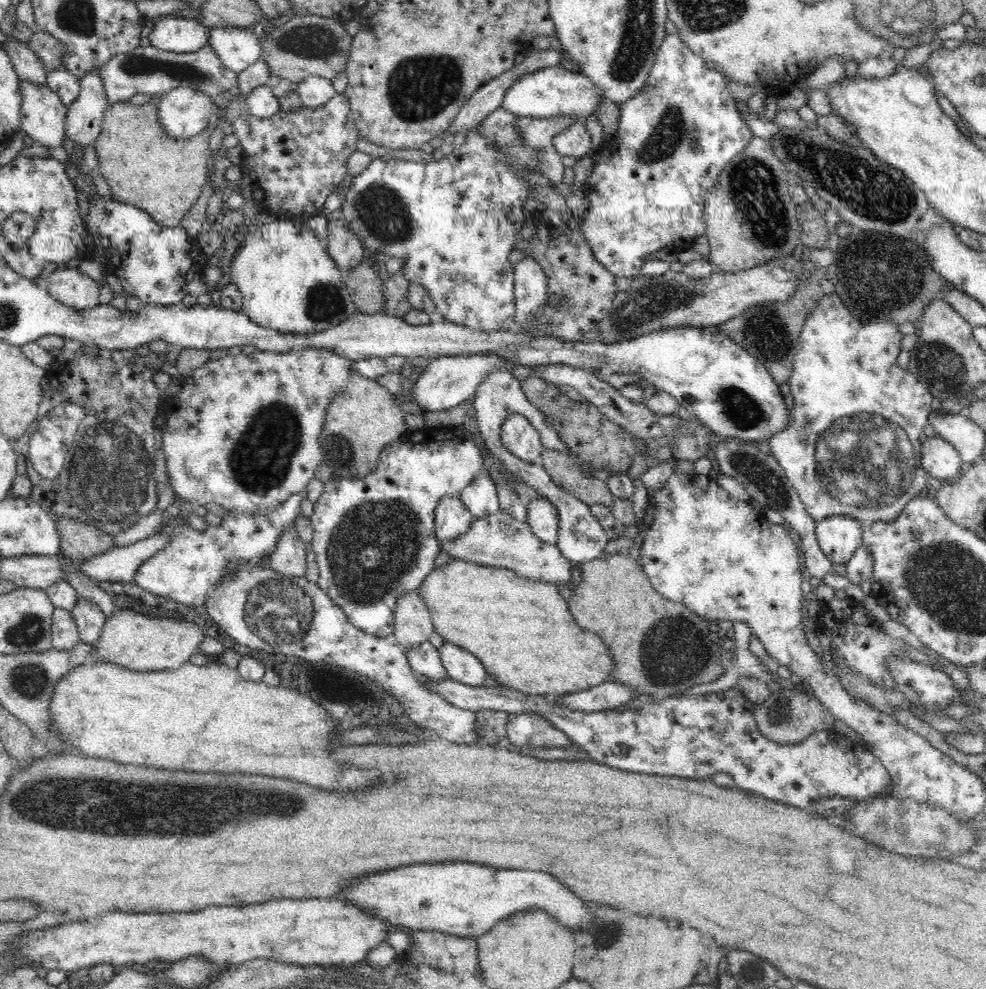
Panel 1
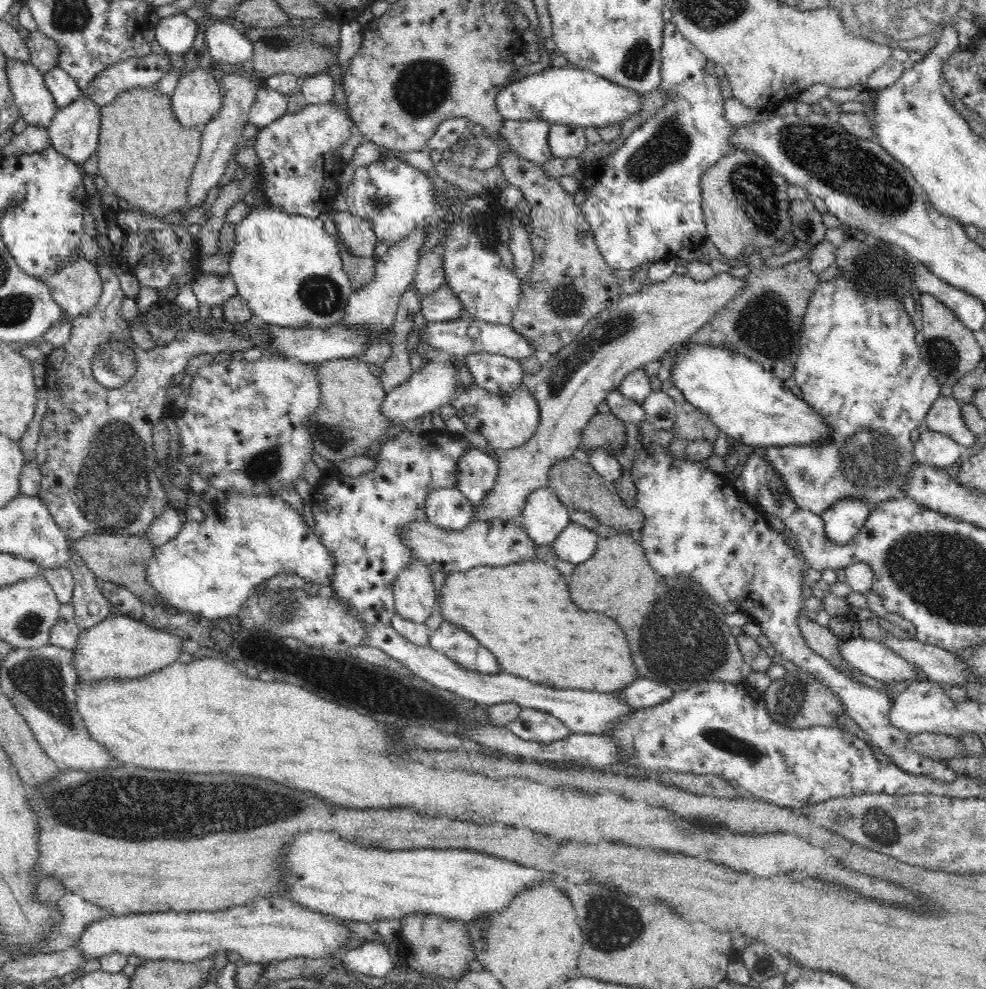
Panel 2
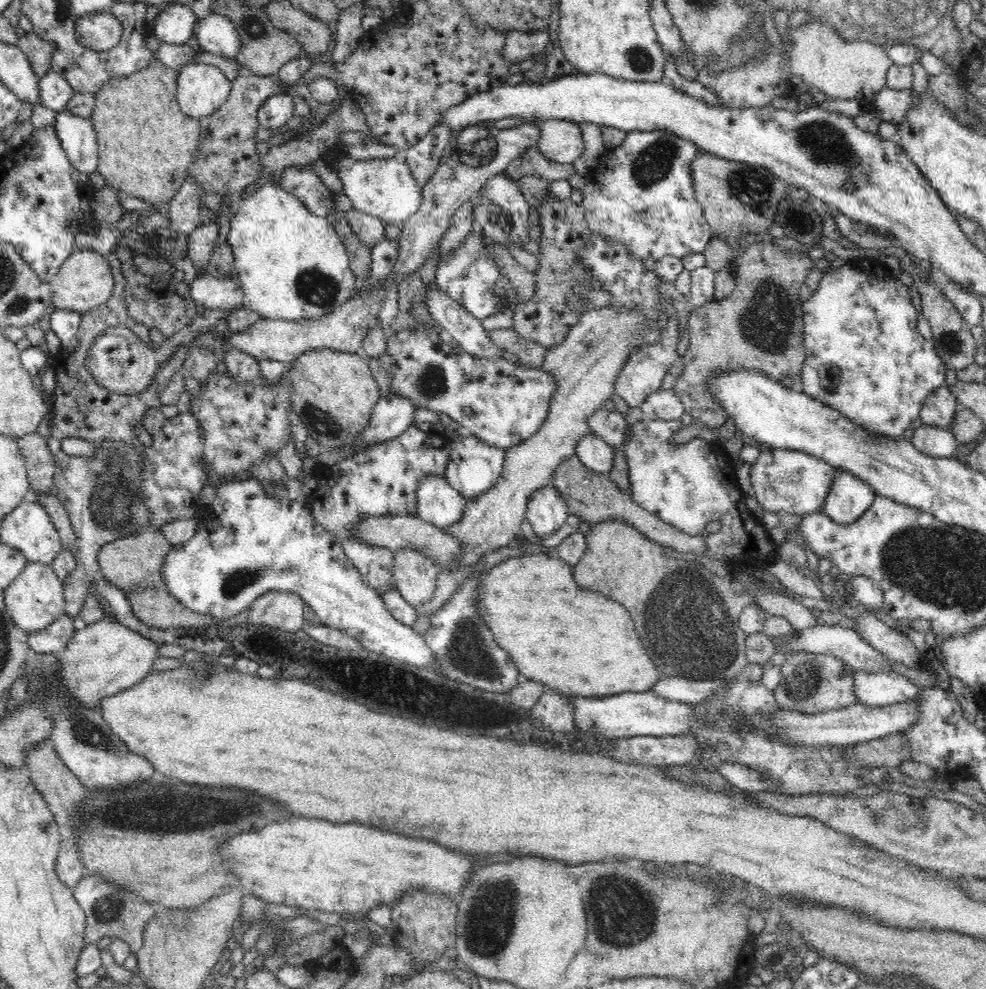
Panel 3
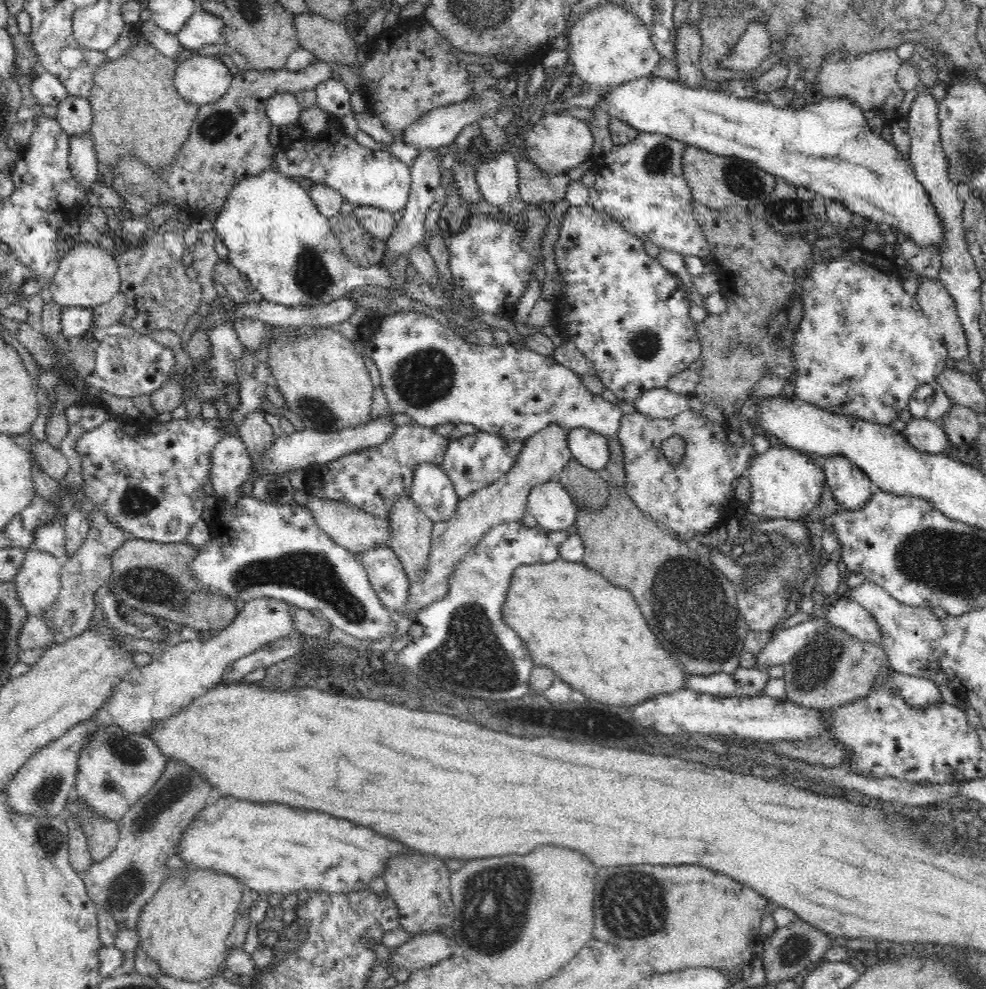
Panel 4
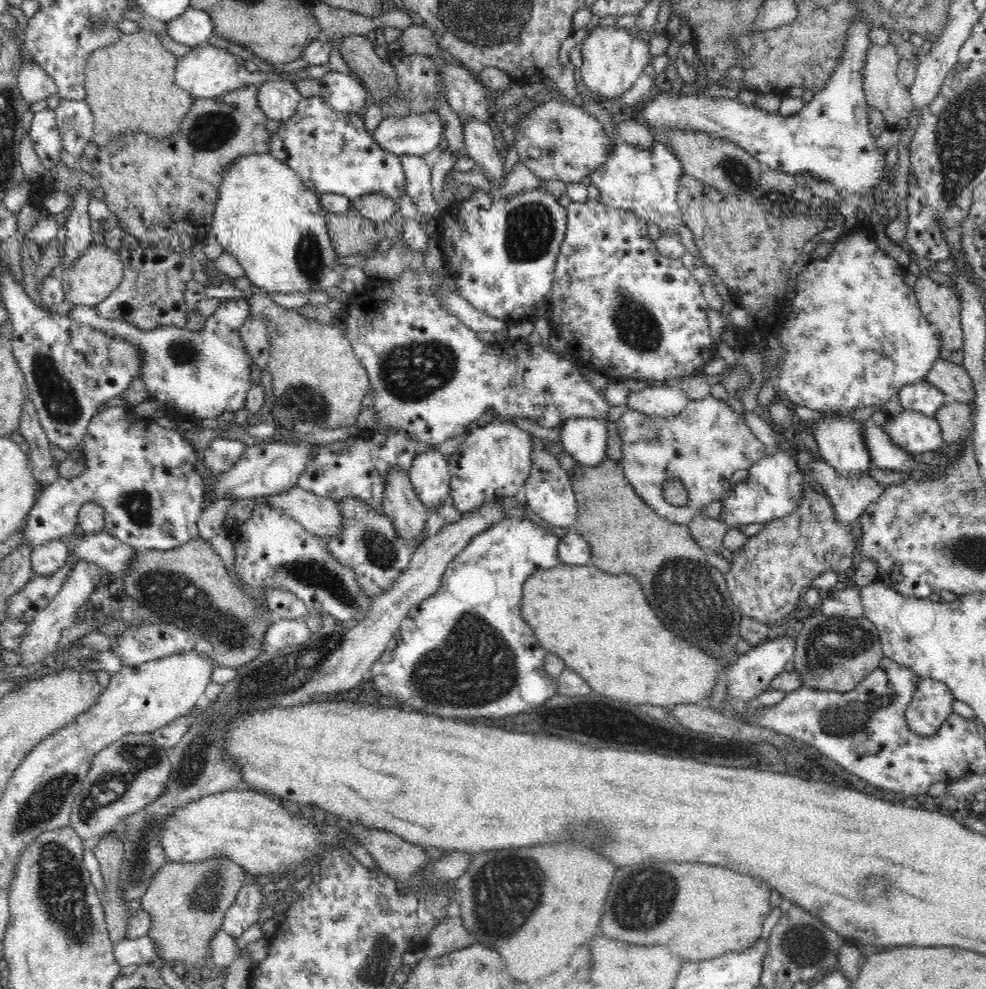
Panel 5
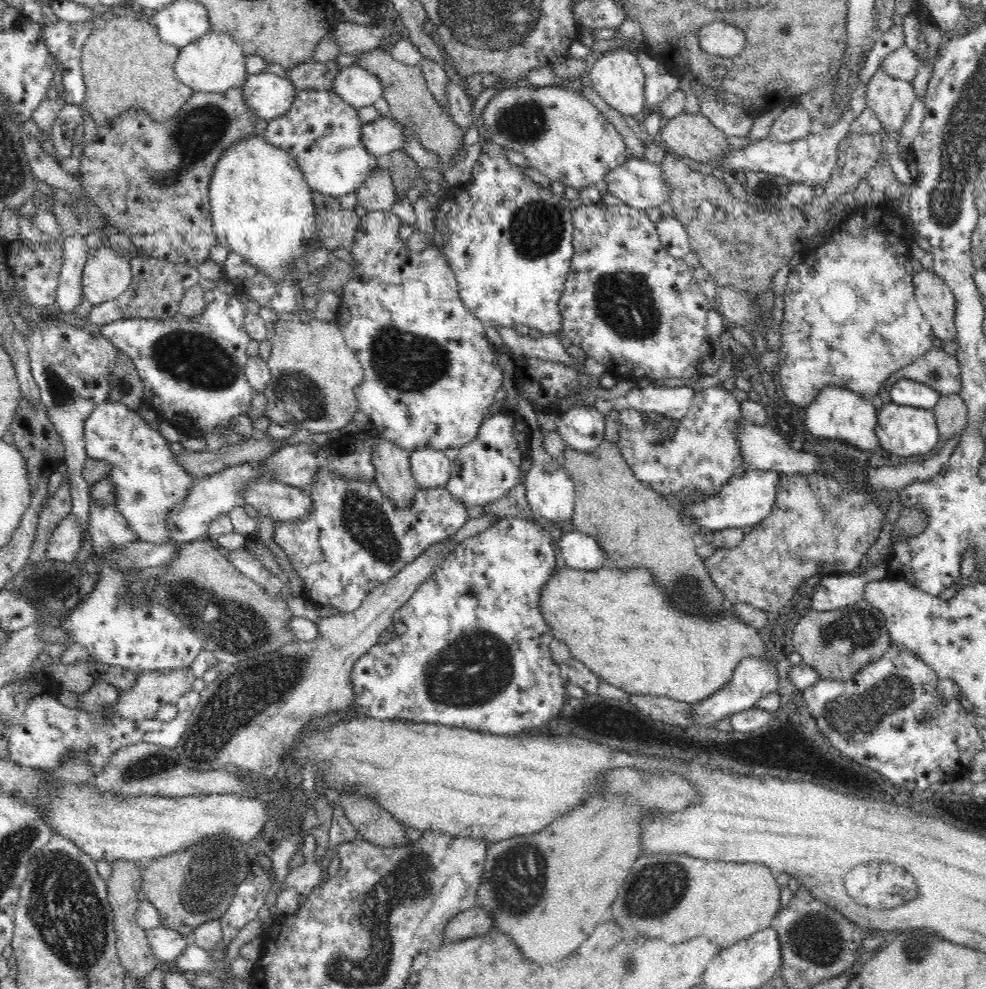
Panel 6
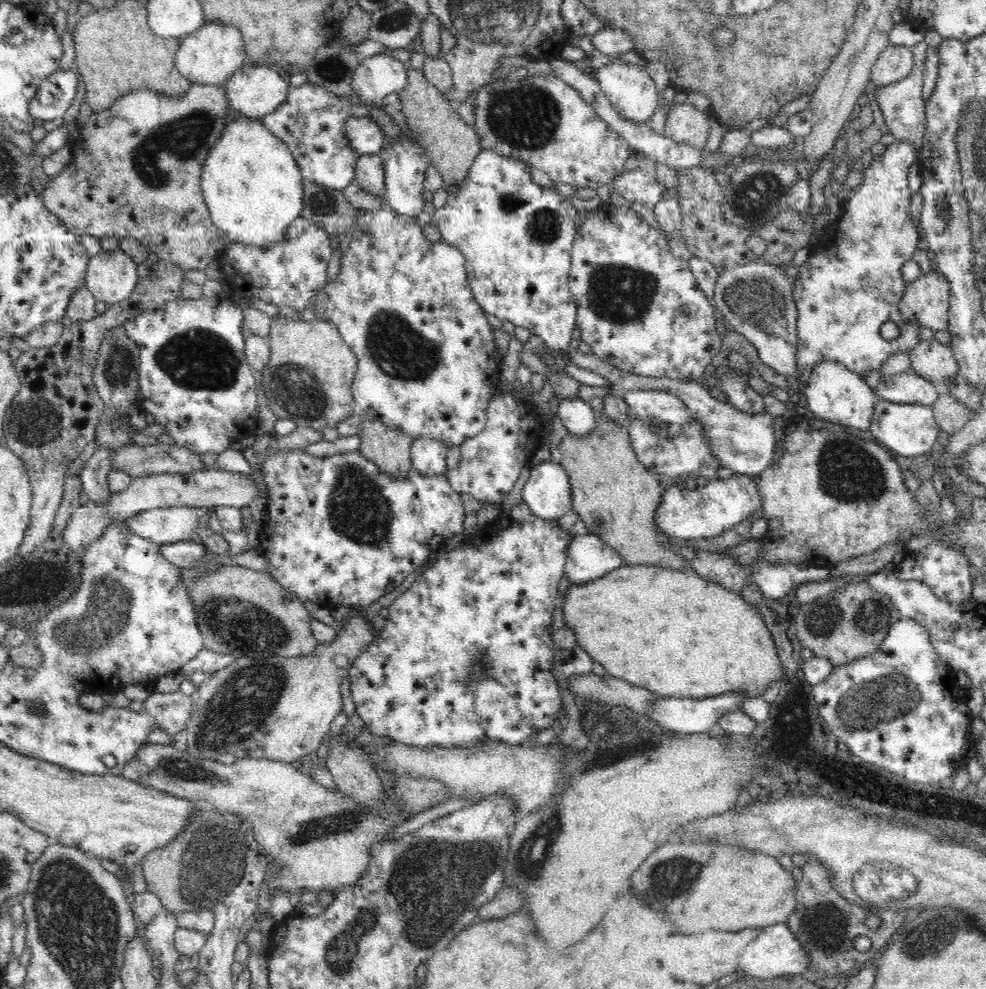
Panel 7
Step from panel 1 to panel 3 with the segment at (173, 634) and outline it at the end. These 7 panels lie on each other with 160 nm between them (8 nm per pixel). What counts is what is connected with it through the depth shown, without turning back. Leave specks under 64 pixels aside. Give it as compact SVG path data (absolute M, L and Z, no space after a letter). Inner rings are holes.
M104 618L76 629L63 649L58 679L64 690L82 707L98 710L100 700L118 694L146 678L156 660L161 658L159 645L118 621Z

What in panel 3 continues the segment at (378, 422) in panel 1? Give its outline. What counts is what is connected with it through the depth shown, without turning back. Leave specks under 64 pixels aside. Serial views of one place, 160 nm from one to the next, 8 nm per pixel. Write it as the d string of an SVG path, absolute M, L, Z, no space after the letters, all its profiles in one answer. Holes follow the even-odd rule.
M322 348L304 352L287 364L291 370L282 378L290 385L291 408L305 424L310 438L323 450L354 444L368 426L374 405L381 397L366 356Z

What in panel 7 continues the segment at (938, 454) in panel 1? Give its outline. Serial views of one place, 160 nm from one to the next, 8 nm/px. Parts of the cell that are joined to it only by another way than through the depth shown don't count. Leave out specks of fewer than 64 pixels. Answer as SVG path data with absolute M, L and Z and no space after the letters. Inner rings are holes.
M878 398L869 430L875 436L877 443L884 444L892 454L909 457L932 450L932 446L940 434L938 427L931 406L898 404Z

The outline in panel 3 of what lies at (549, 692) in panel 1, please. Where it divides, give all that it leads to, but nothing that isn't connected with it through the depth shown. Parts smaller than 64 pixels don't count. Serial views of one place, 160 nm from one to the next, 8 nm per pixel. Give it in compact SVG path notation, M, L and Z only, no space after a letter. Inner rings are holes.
M533 554L510 558L484 571L477 610L484 622L488 622L494 640L508 652L522 676L542 682L562 694L611 697L623 692L650 691L662 674L644 654L628 612L602 594L580 590L571 568L555 555Z

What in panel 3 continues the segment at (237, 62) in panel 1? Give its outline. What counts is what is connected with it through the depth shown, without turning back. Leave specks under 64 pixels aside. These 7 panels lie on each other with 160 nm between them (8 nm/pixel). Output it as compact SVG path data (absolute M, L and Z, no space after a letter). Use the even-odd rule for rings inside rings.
M210 11L204 18L197 20L193 32L201 51L234 60L238 57L240 38L234 23L227 16Z

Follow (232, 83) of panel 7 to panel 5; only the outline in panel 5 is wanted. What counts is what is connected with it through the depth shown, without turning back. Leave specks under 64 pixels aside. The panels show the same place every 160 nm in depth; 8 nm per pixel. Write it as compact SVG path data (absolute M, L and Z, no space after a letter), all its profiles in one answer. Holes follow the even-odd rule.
M284 80L264 82L258 90L260 109L267 119L280 123L296 115L302 98L296 86Z

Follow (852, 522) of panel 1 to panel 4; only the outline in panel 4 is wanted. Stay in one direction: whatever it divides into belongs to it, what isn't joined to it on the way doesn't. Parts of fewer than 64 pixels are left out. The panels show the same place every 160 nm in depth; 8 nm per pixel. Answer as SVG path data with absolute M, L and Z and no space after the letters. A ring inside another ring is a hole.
M828 456L822 460L825 482L832 492L834 500L844 508L852 511L863 507L871 498L871 480L847 458Z

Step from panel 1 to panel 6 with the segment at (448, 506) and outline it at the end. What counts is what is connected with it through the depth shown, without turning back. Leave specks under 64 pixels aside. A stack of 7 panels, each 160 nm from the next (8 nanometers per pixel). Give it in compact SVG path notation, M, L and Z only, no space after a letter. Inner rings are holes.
M414 450L410 453L409 461L417 486L422 490L447 486L453 465L443 450Z

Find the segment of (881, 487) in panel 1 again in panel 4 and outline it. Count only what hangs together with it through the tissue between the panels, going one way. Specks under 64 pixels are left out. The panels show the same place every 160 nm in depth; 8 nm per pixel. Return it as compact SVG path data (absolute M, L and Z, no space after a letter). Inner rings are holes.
M846 250L839 260L831 258L808 266L809 275L802 283L802 303L804 303L804 316L802 323L796 329L792 344L794 353L794 370L797 370L795 385L795 396L804 402L812 403L821 409L828 410L834 414L848 415L868 422L875 422L881 425L889 425L894 420L900 419L902 410L908 409L908 402L912 400L912 394L923 384L934 382L944 370L946 370L947 348L942 339L931 327L928 318L923 314L923 310L918 306L914 296L904 292L903 279L888 278L882 269L883 258L878 253L867 250ZM770 447L753 459L745 473L751 482L751 499L746 504L748 512L761 520L786 518L804 519L820 502L825 472L810 457L790 447Z

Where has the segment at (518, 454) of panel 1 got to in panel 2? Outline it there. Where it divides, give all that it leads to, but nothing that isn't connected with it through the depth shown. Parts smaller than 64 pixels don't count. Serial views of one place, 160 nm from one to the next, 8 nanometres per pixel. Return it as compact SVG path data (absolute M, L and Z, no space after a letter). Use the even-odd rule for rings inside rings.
M475 382L469 390L464 389L459 383L450 404L456 408L458 417L468 430L480 432L500 453L502 450L514 450L524 446L535 434L539 425L538 403L528 392L525 384L522 384L514 394L503 396L503 394L488 394L487 390L480 388Z

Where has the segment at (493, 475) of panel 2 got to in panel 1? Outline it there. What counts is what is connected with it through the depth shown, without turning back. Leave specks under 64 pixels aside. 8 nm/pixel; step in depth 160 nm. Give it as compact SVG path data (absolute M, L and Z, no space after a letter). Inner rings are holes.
M484 469L472 480L472 484L462 489L459 497L471 512L474 520L496 514L499 511L500 502L496 493L496 485Z

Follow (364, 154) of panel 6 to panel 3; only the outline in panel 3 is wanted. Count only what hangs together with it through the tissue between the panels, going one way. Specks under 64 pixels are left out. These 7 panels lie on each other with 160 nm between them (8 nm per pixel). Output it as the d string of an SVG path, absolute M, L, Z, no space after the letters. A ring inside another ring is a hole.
M327 151L327 165L333 168L338 177L342 180L343 191L351 200L354 209L366 214L371 214L379 218L384 224L401 225L406 222L412 213L415 213L422 202L422 190L420 184L414 179L408 163L400 157L369 159L365 161L355 161L348 154L333 158Z

